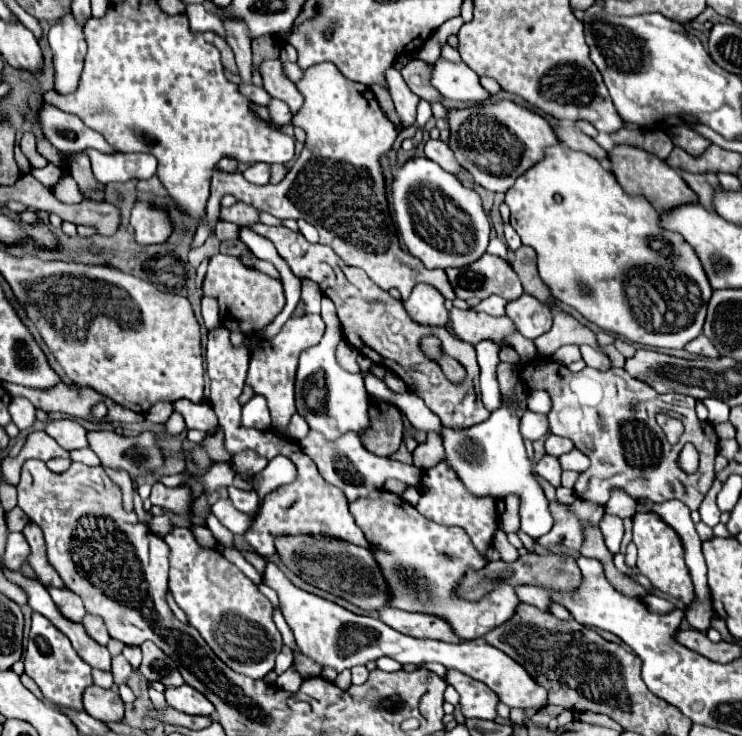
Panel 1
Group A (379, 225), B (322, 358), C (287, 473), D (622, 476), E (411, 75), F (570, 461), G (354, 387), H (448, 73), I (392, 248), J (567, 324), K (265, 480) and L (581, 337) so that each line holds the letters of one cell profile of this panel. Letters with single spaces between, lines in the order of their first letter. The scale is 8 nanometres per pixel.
A I
B G
C K
D
E
F
H
J L

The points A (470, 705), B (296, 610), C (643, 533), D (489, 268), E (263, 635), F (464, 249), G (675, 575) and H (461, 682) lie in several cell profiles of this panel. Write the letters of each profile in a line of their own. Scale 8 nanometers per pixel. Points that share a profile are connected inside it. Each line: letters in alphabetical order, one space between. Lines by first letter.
A H
B
C G
D
E
F

